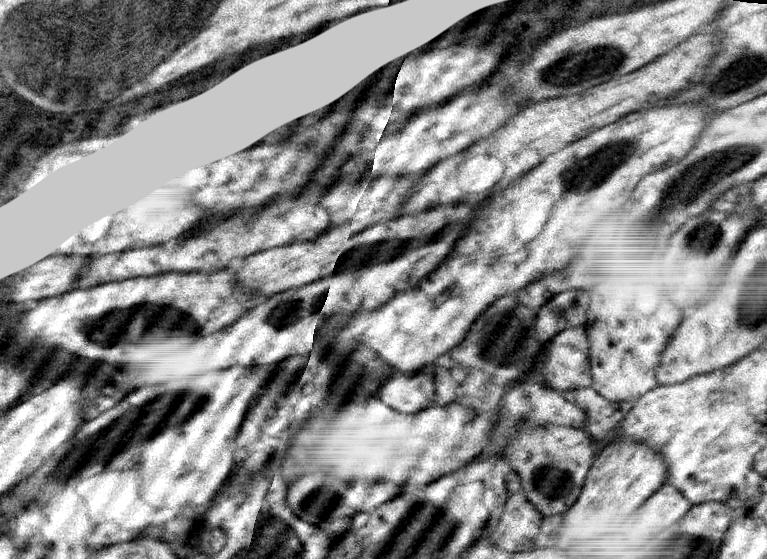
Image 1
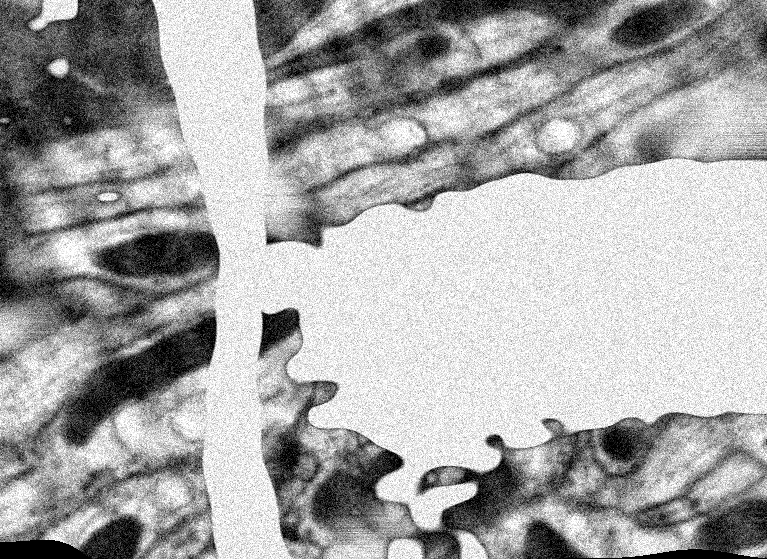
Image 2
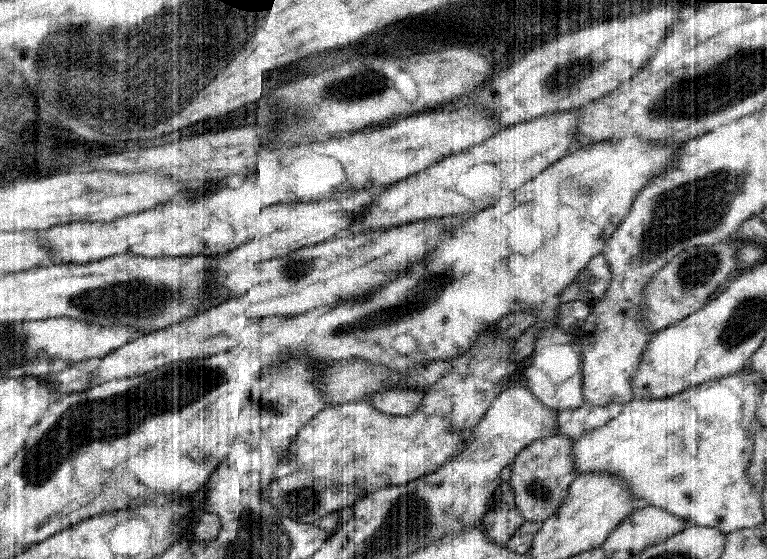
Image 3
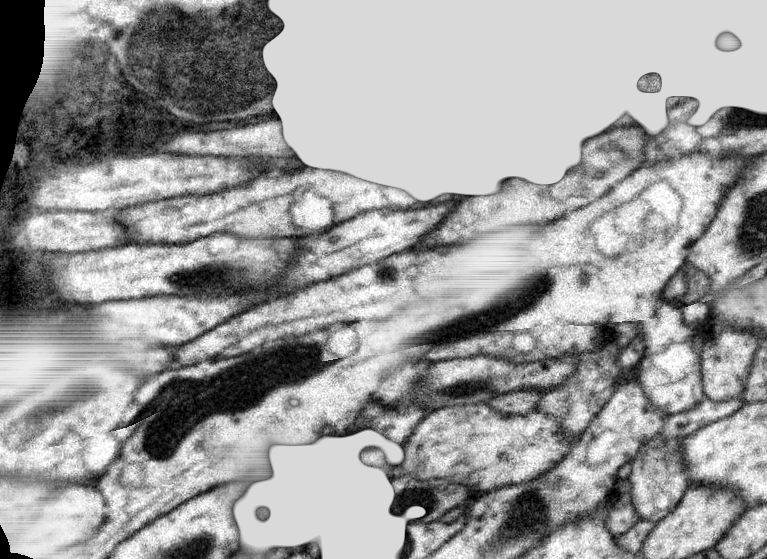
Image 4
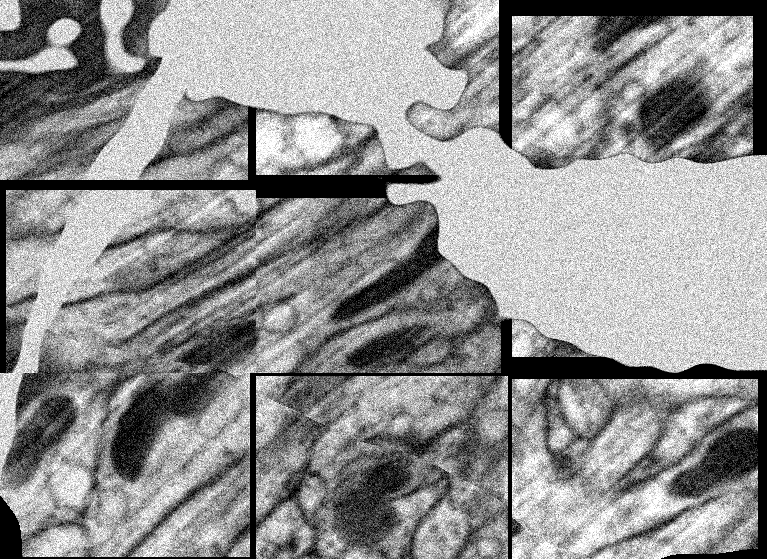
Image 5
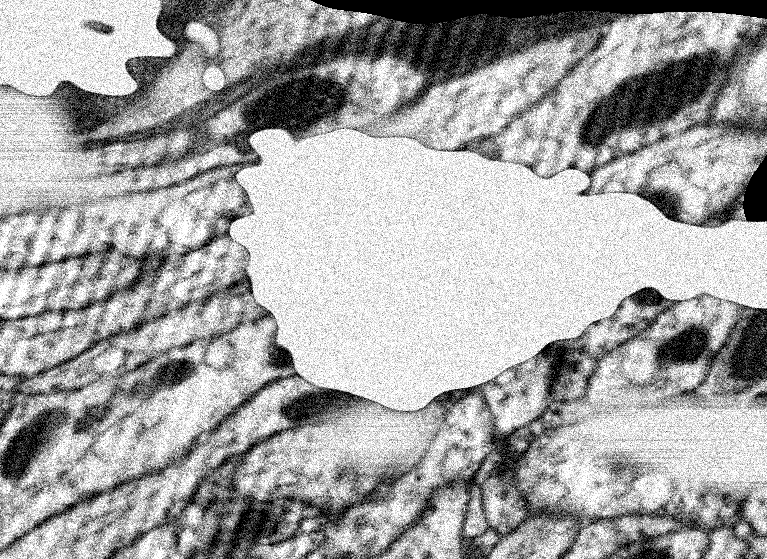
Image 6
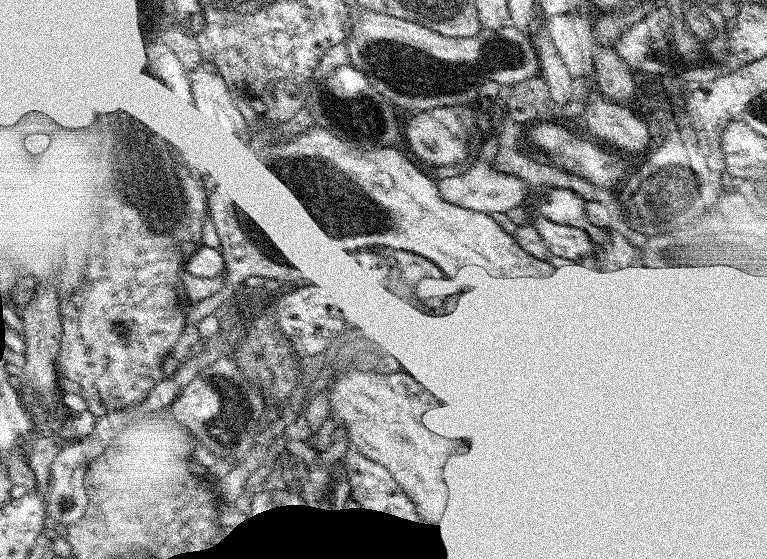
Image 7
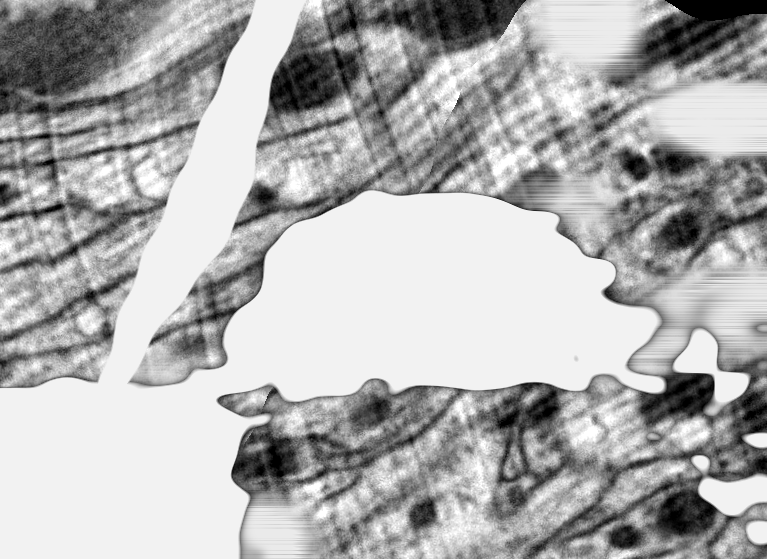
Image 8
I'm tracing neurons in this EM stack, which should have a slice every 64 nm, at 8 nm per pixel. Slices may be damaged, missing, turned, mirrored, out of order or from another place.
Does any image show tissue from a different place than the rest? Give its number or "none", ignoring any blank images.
7

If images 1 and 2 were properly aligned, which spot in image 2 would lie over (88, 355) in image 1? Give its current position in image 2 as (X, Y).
(119, 285)

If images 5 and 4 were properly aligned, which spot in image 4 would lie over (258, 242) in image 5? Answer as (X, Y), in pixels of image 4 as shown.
(327, 255)

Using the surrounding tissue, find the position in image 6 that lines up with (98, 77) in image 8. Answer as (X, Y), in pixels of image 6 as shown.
(109, 117)

